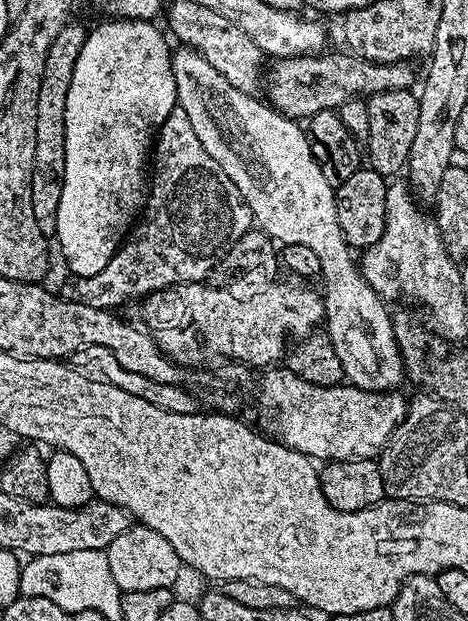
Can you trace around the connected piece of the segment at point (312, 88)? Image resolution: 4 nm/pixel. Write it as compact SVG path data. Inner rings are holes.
M352 53L329 54L277 59L274 67L267 71L267 99L271 106L288 119L308 121L314 115L342 107L351 99L378 95L384 91L408 91L417 79L408 62L372 63L370 59L362 59Z

